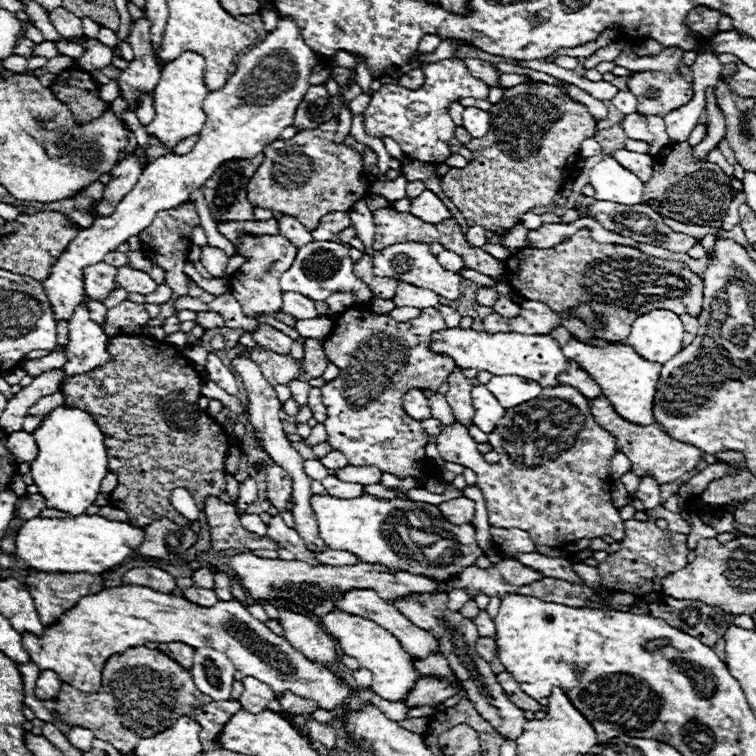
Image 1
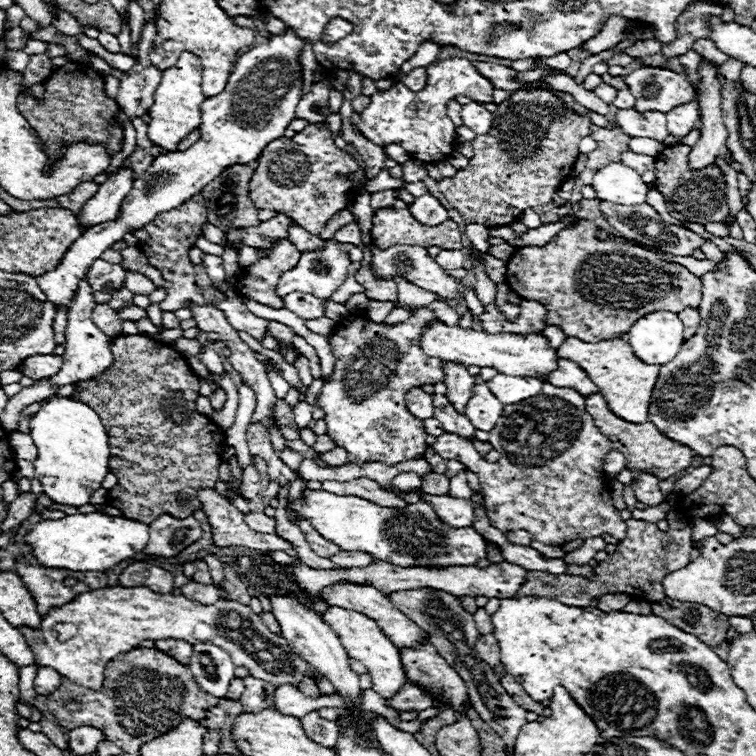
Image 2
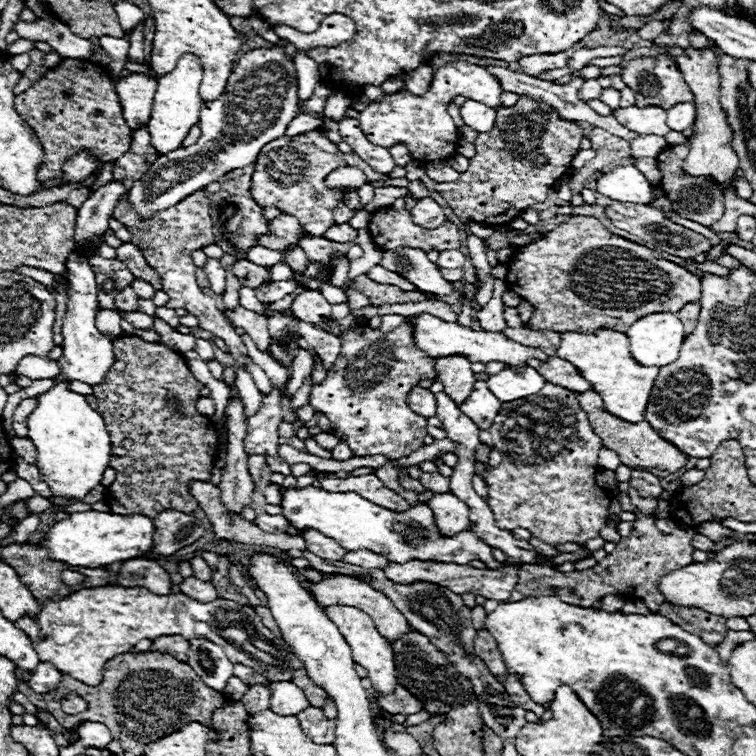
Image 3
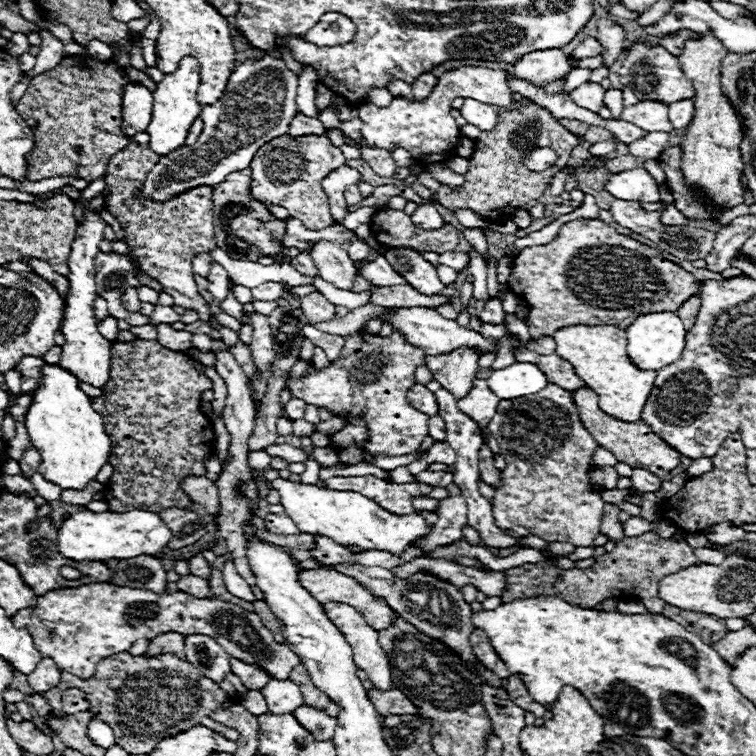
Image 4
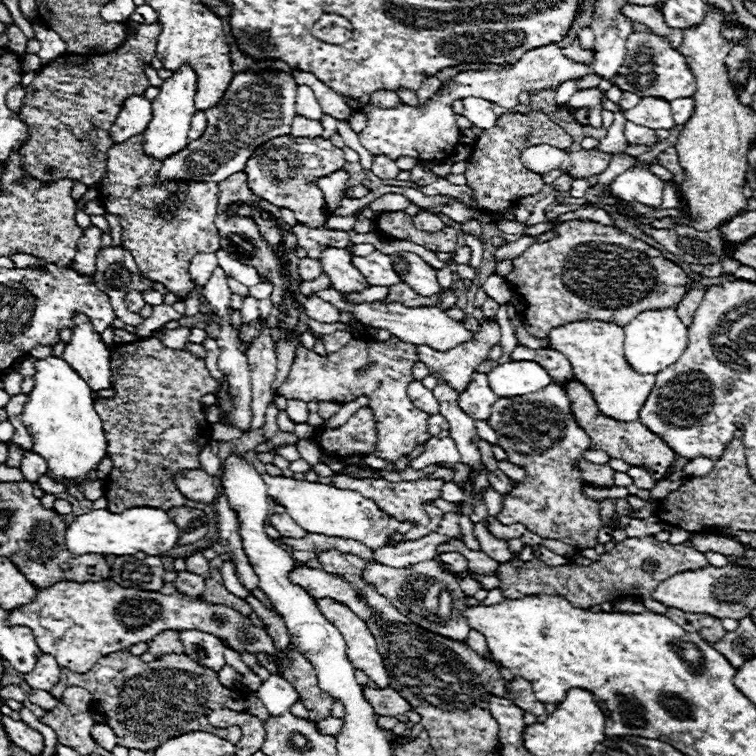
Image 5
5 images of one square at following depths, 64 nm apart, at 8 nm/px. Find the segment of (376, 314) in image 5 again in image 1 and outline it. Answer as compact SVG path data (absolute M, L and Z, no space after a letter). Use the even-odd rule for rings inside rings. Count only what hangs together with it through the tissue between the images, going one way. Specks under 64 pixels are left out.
M446 328L430 336L430 350L434 354L450 356L458 368L488 370L492 374L512 374L538 382L542 388L558 386L556 376L566 370L568 360L552 336L546 334L486 334L464 328Z

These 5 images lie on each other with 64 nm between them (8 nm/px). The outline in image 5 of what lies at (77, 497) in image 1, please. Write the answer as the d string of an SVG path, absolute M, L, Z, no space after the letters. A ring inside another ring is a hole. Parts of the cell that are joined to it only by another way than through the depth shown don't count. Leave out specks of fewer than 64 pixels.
M48 356L36 360L34 368L34 388L20 414L32 438L32 452L50 464L50 478L84 478L106 454L106 434L102 420L94 412L94 394L62 358Z

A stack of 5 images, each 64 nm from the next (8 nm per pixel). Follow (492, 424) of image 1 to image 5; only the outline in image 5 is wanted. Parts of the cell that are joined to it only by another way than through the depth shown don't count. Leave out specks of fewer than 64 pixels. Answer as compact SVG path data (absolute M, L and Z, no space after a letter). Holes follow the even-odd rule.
M474 372L466 390L458 394L458 406L474 420L488 420L490 408L496 400L498 396L490 390L488 376L484 372Z

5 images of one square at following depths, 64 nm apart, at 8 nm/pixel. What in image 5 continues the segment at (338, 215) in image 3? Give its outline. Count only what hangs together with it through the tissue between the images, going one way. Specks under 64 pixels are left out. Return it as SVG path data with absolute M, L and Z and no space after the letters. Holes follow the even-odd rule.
M338 170L334 174L316 178L314 184L318 184L318 188L324 192L328 206L330 208L336 208L338 202L342 200L342 190L344 190L344 182L346 180L348 180L348 174L344 170Z

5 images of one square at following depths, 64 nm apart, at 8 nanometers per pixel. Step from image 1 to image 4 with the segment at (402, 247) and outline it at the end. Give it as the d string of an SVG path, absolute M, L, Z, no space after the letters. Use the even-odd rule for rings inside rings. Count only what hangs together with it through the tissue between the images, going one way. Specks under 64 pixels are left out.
M394 248L388 250L384 256L386 260L390 260L390 266L420 294L432 296L444 290L444 284L436 274L436 266L426 262L420 252L410 248Z

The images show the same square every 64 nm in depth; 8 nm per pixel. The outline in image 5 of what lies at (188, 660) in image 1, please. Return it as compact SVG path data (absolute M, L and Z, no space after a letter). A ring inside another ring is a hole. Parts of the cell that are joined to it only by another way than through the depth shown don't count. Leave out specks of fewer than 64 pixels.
M166 630L166 632L160 632L158 636L154 636L154 640L148 642L148 650L140 658L146 662L152 662L162 654L184 654L184 646L182 646L176 630Z

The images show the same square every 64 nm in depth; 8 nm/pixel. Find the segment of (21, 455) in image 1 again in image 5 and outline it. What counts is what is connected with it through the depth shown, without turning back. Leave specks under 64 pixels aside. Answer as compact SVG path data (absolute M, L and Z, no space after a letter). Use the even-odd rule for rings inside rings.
M26 452L26 454L22 456L20 470L22 470L22 474L24 474L26 480L36 482L40 476L44 476L44 474L48 472L48 464L46 464L46 460L42 460L38 454Z

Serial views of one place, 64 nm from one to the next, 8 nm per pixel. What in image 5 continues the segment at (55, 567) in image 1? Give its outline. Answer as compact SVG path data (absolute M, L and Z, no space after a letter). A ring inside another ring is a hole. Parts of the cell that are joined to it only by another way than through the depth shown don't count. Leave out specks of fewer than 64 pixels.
M136 506L128 508L126 512L114 514L108 510L90 510L88 514L78 516L66 534L66 546L74 554L134 554L134 552L146 552L150 556L164 556L168 550L176 548L180 536L180 528L170 520L168 512L162 508L150 508L150 506Z

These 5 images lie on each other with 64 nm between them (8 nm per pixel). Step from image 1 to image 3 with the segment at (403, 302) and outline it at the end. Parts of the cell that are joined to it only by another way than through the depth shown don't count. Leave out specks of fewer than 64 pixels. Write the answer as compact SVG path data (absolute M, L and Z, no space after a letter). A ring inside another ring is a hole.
M376 264L374 268L370 268L370 270L366 272L366 276L368 276L370 280L378 282L378 284L394 284L394 286L398 286L398 288L402 288L402 290L412 290L412 284L410 284L410 282L406 282L400 274L390 272L390 270L386 270L384 266L380 266L380 264Z

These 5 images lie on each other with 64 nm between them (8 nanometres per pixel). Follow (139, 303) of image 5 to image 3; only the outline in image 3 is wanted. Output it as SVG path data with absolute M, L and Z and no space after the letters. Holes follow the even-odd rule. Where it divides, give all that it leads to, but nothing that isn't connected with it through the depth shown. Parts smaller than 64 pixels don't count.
M124 288L122 292L118 292L116 306L122 308L122 310L128 310L128 312L138 310L138 296L136 296L136 292L132 288Z

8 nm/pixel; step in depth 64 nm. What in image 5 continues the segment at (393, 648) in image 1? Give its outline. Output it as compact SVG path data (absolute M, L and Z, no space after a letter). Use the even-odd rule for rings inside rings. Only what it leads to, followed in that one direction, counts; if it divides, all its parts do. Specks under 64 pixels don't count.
M330 598L316 600L316 604L322 616L326 616L326 620L330 620L330 624L334 624L338 632L344 636L346 656L350 664L356 670L366 672L368 678L376 682L380 688L386 688L390 678L388 678L388 672L384 670L382 656L376 648L376 640L370 634L366 622L360 620L348 606L334 602Z

